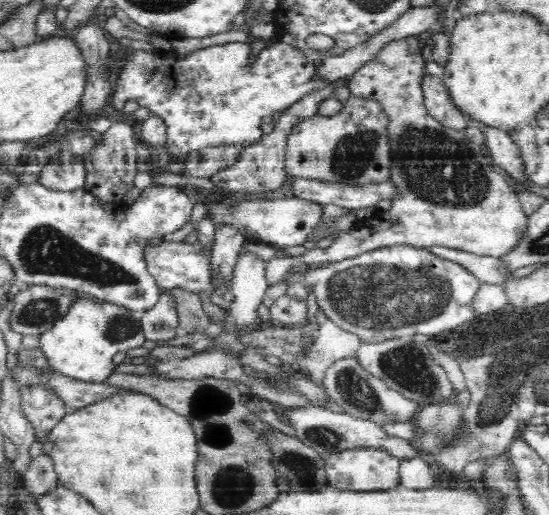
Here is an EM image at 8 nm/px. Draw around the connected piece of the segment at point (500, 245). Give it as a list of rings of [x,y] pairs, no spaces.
[[[416,35],[404,38],[404,40],[394,40],[392,44],[384,46],[380,54],[374,56],[370,62],[366,62],[366,65],[362,66],[362,68],[360,68],[360,70],[358,70],[358,72],[356,72],[354,76],[350,78],[348,86],[351,96],[378,100],[378,103],[382,104],[382,111],[386,110],[385,115],[389,118],[389,143],[391,144],[391,150],[394,150],[394,178],[389,178],[389,180],[395,184],[395,187],[397,188],[397,195],[394,195],[393,199],[391,200],[392,205],[390,206],[390,210],[388,210],[385,215],[382,216],[382,218],[376,218],[376,220],[382,220],[382,222],[384,222],[382,230],[376,230],[376,228],[372,228],[372,226],[362,226],[362,228],[356,228],[356,232],[343,231],[337,233],[337,237],[332,241],[328,248],[318,248],[314,245],[308,245],[308,250],[303,255],[296,257],[287,255],[273,257],[271,260],[268,260],[266,267],[266,281],[268,281],[268,286],[280,283],[288,270],[295,265],[309,265],[314,264],[314,262],[316,262],[316,264],[320,264],[320,262],[331,263],[345,261],[346,259],[357,257],[363,252],[370,252],[389,246],[410,245],[425,249],[427,249],[429,246],[445,246],[451,249],[458,249],[461,251],[466,251],[467,253],[477,254],[478,256],[502,257],[506,253],[510,252],[522,240],[526,232],[529,216],[522,211],[522,205],[520,204],[517,195],[518,191],[511,185],[508,177],[506,177],[505,174],[502,171],[499,171],[497,168],[492,168],[492,164],[488,164],[486,156],[482,154],[483,148],[480,148],[479,144],[471,142],[470,139],[466,137],[464,131],[446,130],[446,128],[442,126],[442,123],[430,116],[430,113],[427,111],[424,103],[425,96],[422,95],[422,82],[425,81],[425,67],[427,66],[427,62],[425,62],[424,58],[422,58],[423,48],[420,45],[420,40],[420,36]]]

